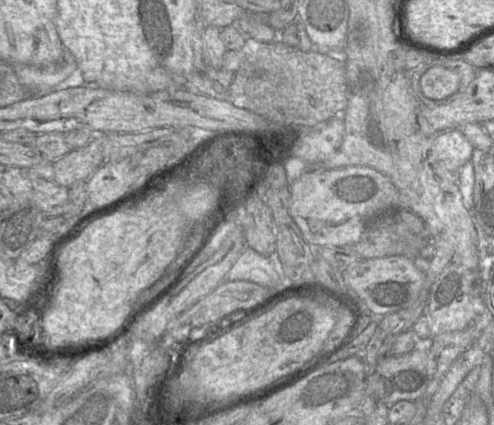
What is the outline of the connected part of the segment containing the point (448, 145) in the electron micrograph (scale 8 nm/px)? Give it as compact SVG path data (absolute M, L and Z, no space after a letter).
M458 129L440 132L431 138L431 154L453 173L471 161L473 150L474 146Z

